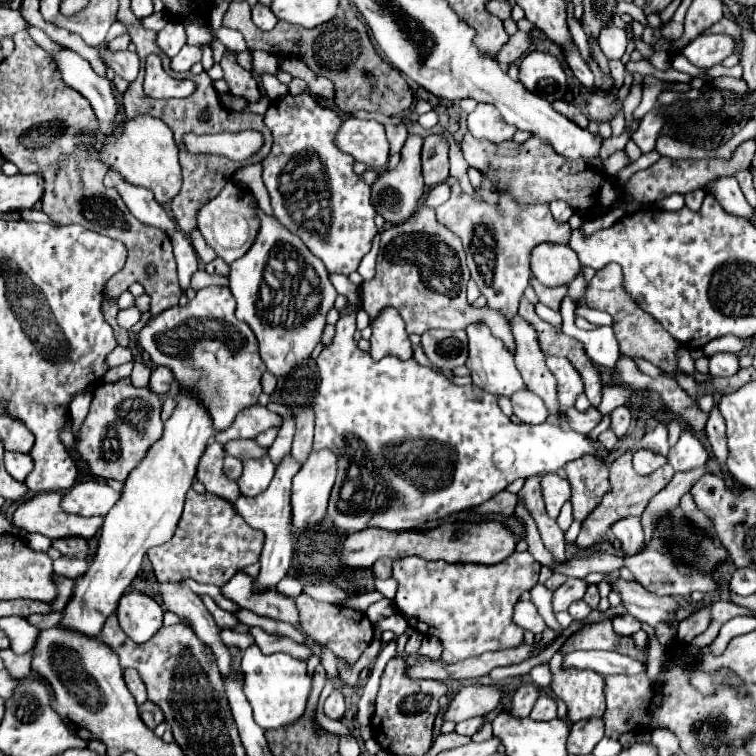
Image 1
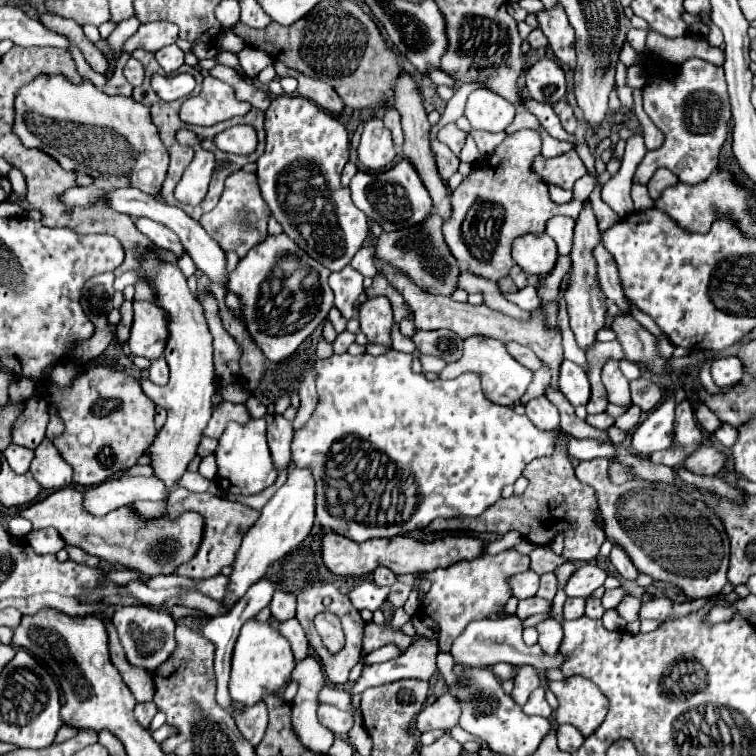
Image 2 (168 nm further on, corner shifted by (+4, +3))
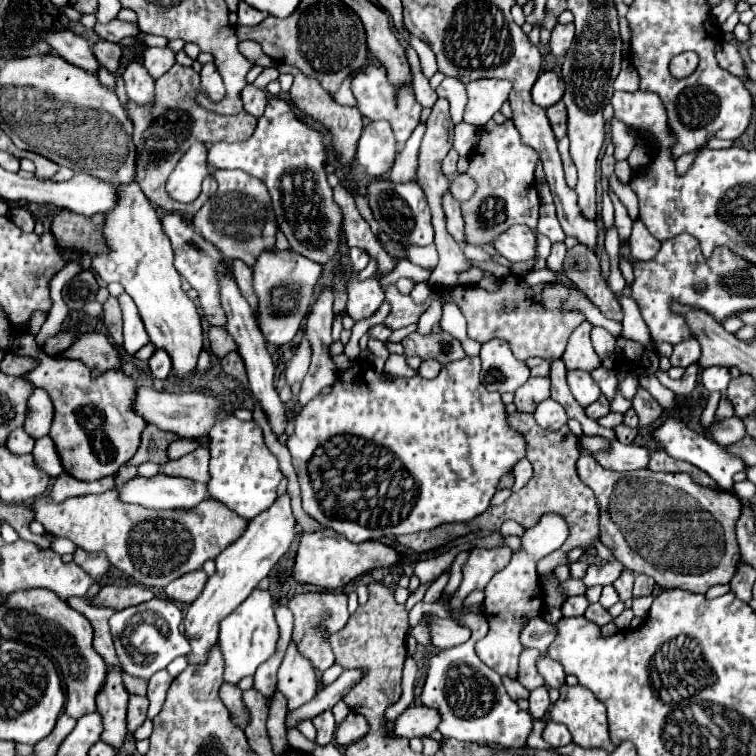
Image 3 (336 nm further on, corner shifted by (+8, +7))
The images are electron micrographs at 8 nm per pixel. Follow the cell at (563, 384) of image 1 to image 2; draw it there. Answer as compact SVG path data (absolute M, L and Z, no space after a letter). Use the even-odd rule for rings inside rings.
M563 360L561 364L561 374L559 374L559 386L565 398L573 406L583 406L591 398L591 384L587 374L573 362Z

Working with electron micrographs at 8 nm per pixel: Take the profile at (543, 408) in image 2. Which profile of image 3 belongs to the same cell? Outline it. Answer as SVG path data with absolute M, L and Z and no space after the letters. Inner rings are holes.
M551 398L543 400L543 402L535 408L533 416L535 416L537 424L539 424L541 428L545 428L545 430L557 430L557 428L561 428L563 424L567 424L565 410L561 408L559 402L555 402L555 400L551 400Z

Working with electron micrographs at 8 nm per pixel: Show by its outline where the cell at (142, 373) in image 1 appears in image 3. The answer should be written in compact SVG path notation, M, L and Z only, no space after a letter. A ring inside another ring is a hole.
M137 182L119 186L119 204L107 212L105 238L111 250L105 256L95 256L91 260L91 270L97 272L105 284L119 282L135 300L151 342L163 348L173 362L171 378L183 380L187 374L197 372L199 352L203 350L201 314L195 302L181 290L181 276L173 266L169 238L161 232L157 212Z

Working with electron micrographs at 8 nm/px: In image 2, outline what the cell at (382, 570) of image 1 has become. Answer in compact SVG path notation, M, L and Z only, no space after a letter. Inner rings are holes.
M379 566L379 568L373 572L373 580L375 580L377 586L391 586L397 578L395 578L395 574L393 574L389 568Z

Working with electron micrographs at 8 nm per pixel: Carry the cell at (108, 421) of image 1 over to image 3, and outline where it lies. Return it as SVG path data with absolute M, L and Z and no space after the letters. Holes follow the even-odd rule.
M33 328L33 332L17 336L13 350L15 354L35 356L41 362L25 378L37 388L43 388L53 400L55 418L49 436L57 446L65 472L87 482L117 472L137 452L141 444L141 432L147 426L145 418L141 418L133 408L133 400L137 396L135 380L121 370L107 370L93 378L91 368L87 368L81 360L57 360L41 354L35 344L37 332L39 330Z

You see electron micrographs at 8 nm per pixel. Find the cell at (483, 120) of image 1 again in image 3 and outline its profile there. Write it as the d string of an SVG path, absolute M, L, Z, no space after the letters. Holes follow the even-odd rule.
M475 80L467 84L469 102L465 108L465 122L473 126L487 124L495 112L509 98L513 84L509 80Z

